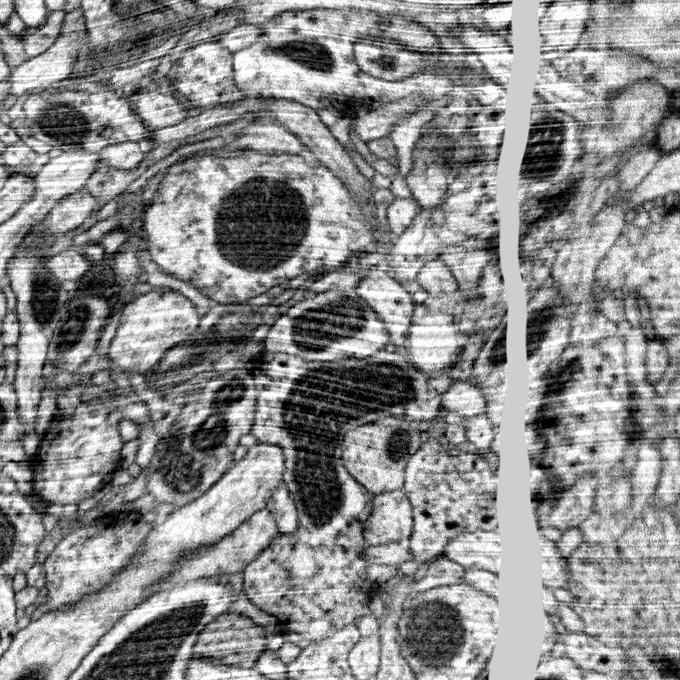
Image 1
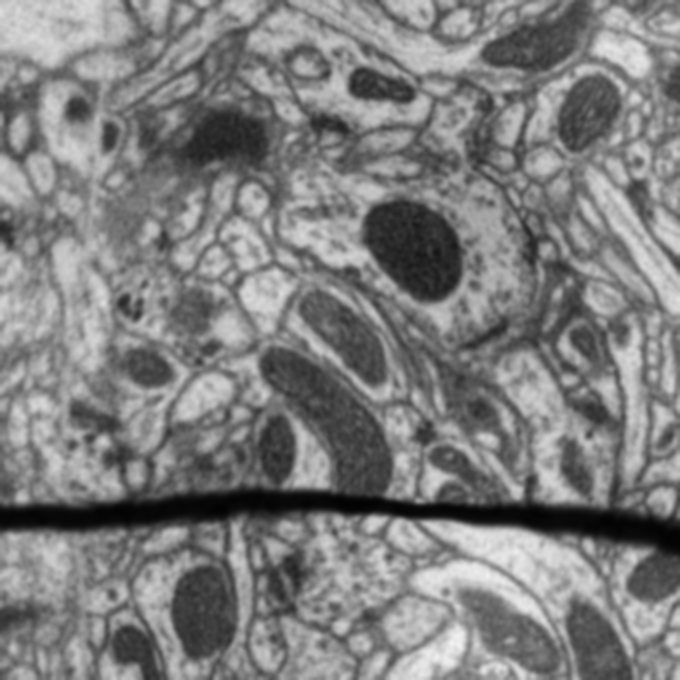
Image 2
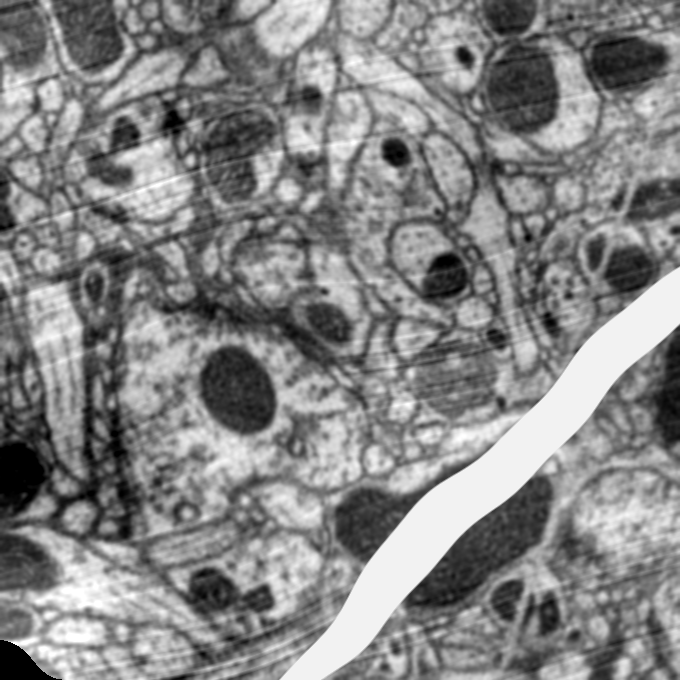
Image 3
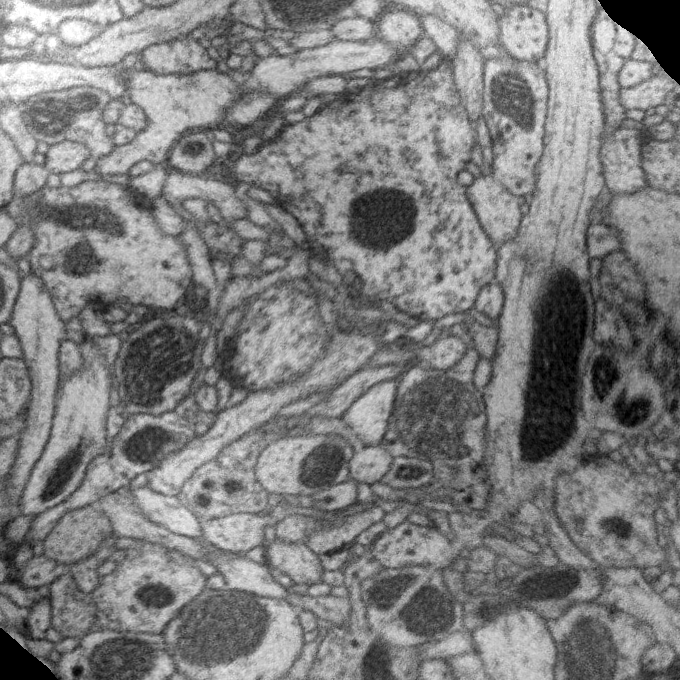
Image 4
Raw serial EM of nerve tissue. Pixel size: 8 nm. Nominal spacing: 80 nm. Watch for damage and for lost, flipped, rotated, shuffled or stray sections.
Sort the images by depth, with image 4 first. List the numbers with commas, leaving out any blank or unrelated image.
4, 3, 2, 1

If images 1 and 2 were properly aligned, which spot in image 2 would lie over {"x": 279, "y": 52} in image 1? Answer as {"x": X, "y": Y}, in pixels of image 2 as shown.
{"x": 393, "y": 93}

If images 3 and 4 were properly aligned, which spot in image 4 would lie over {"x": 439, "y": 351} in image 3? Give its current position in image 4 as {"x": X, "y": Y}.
{"x": 402, "y": 416}

